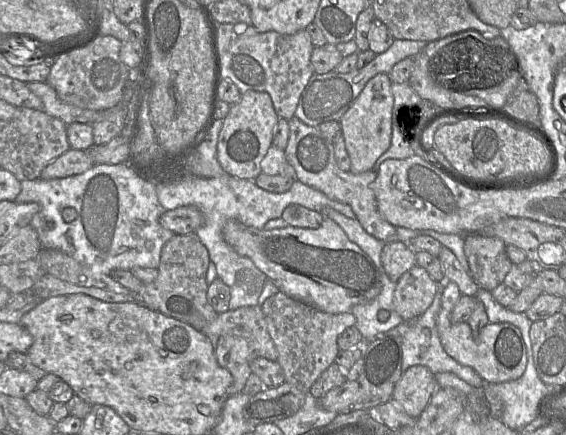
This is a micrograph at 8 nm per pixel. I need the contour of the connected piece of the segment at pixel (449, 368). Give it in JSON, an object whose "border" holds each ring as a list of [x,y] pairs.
{"border":[[[448,280],[438,283],[438,290],[434,296],[433,302],[428,309],[426,309],[421,315],[408,321],[404,321],[395,328],[392,328],[386,332],[379,333],[375,336],[400,336],[402,347],[402,371],[406,371],[409,367],[414,365],[423,365],[428,367],[433,374],[439,372],[450,372],[466,381],[468,384],[475,388],[483,388],[486,383],[483,378],[471,367],[460,364],[453,359],[444,350],[438,330],[437,330],[437,315],[441,306],[442,291]]]}

